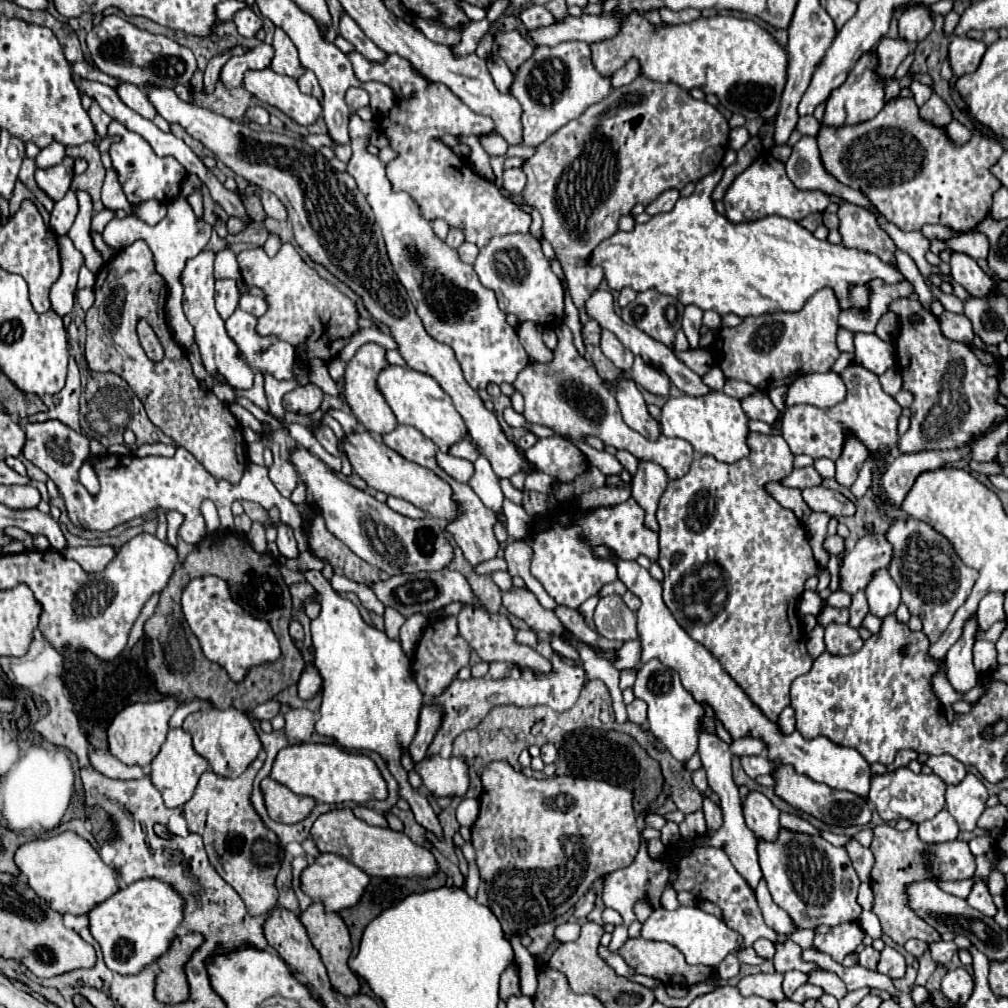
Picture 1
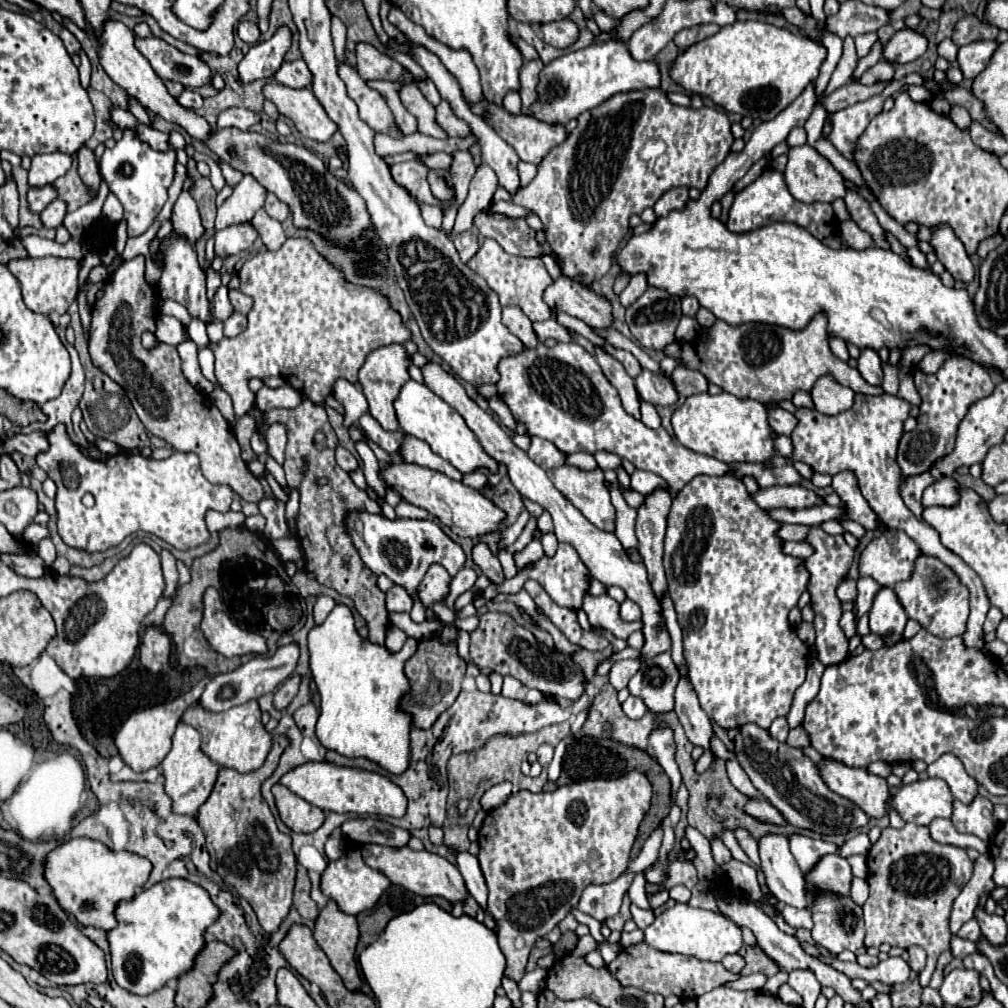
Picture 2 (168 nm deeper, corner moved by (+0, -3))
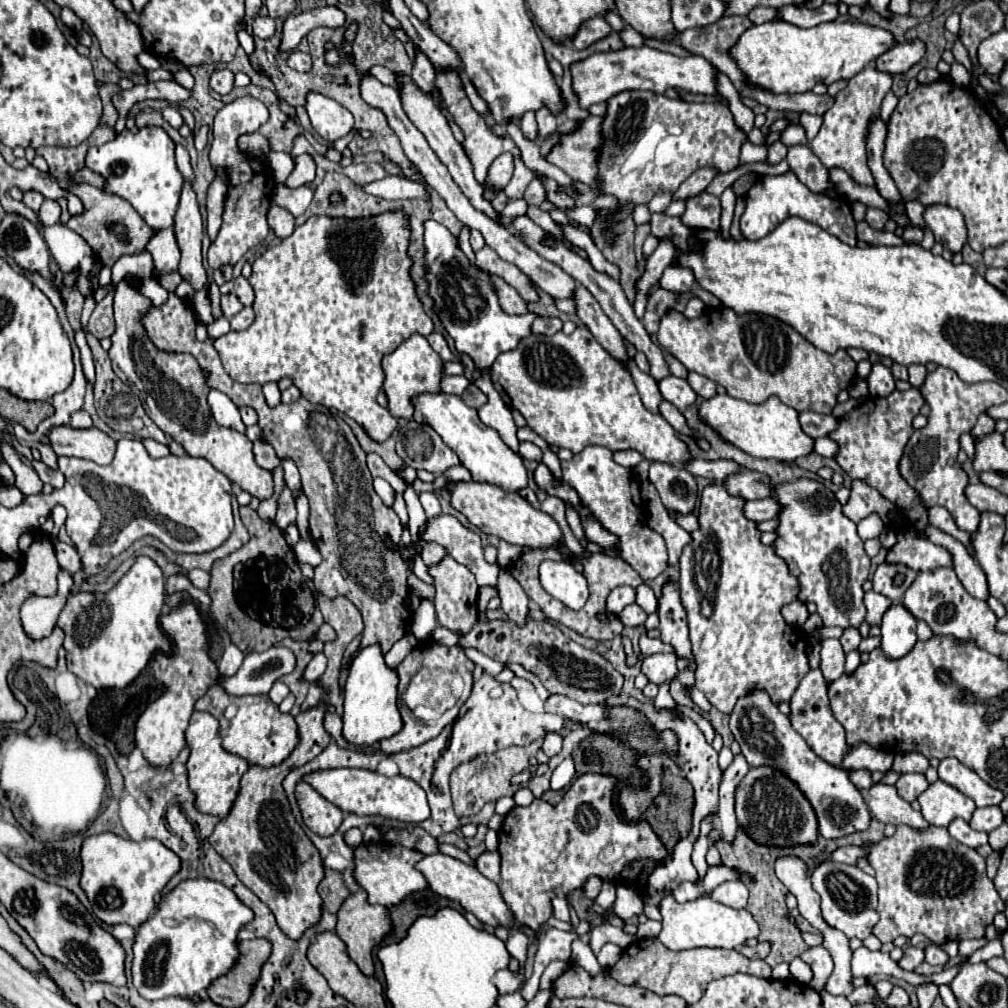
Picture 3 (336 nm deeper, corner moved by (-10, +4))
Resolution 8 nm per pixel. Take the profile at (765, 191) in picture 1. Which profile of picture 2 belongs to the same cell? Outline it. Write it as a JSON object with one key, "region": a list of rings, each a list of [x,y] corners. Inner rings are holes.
{"region":[[[765,168],[755,182],[751,182],[749,186],[745,186],[743,190],[737,192],[735,202],[733,202],[731,210],[729,210],[727,228],[731,232],[749,232],[749,230],[757,228],[753,224],[753,216],[761,216],[765,222],[781,220],[781,222],[799,224],[799,226],[803,226],[805,230],[809,230],[819,240],[823,240],[825,236],[829,236],[829,234],[835,232],[835,214],[833,214],[831,204],[821,204],[821,202],[803,204],[803,202],[795,200],[791,196],[791,192],[787,190],[787,186],[785,186],[783,174],[777,172],[775,168]]]}

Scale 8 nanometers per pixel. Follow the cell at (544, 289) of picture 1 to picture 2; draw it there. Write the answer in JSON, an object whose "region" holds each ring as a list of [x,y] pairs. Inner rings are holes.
{"region":[[[485,238],[479,252],[467,262],[467,266],[473,272],[477,272],[489,284],[491,290],[497,292],[501,306],[521,308],[523,314],[531,322],[551,318],[551,310],[549,310],[547,302],[543,300],[543,292],[545,292],[545,286],[549,286],[549,282],[553,282],[553,278],[545,270],[545,264],[541,262],[541,258],[521,258],[521,256],[505,254],[505,250],[501,250],[499,242],[493,242],[493,238]]]}

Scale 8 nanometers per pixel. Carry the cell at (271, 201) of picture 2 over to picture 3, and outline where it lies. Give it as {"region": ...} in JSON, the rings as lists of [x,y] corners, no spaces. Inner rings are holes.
{"region":[[[277,185],[273,191],[273,203],[287,209],[293,217],[303,215],[311,199],[313,199],[313,189],[309,185],[303,185],[297,189],[287,189],[285,185]]]}

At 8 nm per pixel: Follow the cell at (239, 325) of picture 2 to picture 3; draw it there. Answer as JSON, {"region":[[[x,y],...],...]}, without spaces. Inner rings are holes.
{"region":[[[243,307],[243,309],[231,319],[231,329],[233,329],[233,331],[247,329],[253,321],[255,321],[255,313],[253,313],[253,309],[251,309],[251,307]]]}

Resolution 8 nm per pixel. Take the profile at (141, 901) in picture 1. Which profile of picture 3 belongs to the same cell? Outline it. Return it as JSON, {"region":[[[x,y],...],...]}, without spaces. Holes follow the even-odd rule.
{"region":[[[187,879],[175,887],[159,909],[137,929],[133,945],[133,985],[141,997],[155,1001],[183,997],[199,1001],[209,985],[227,975],[239,959],[239,931],[253,921],[253,911],[219,881]]]}

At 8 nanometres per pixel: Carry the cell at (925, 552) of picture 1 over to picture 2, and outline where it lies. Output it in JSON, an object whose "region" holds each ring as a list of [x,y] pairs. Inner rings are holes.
{"region":[[[919,554],[915,562],[915,570],[909,580],[897,582],[893,586],[899,602],[903,604],[909,618],[917,620],[925,630],[929,630],[937,638],[961,636],[965,632],[965,622],[969,616],[969,590],[961,586],[961,580],[949,566],[945,566],[939,558],[929,554]]]}

